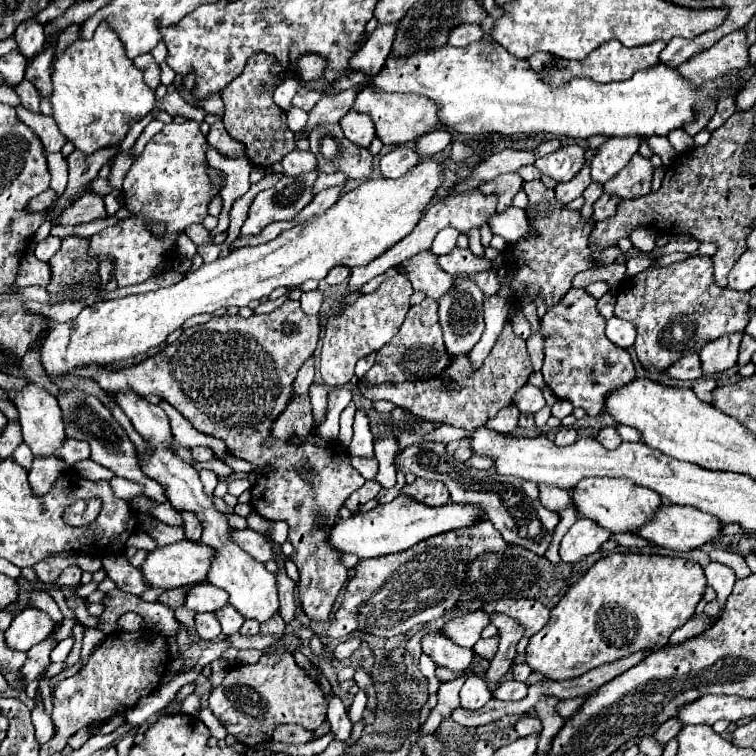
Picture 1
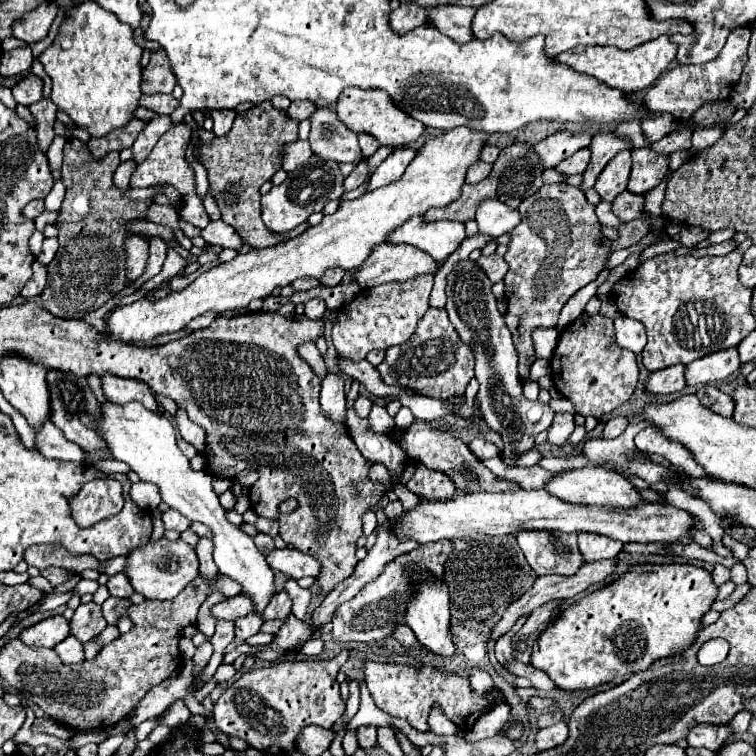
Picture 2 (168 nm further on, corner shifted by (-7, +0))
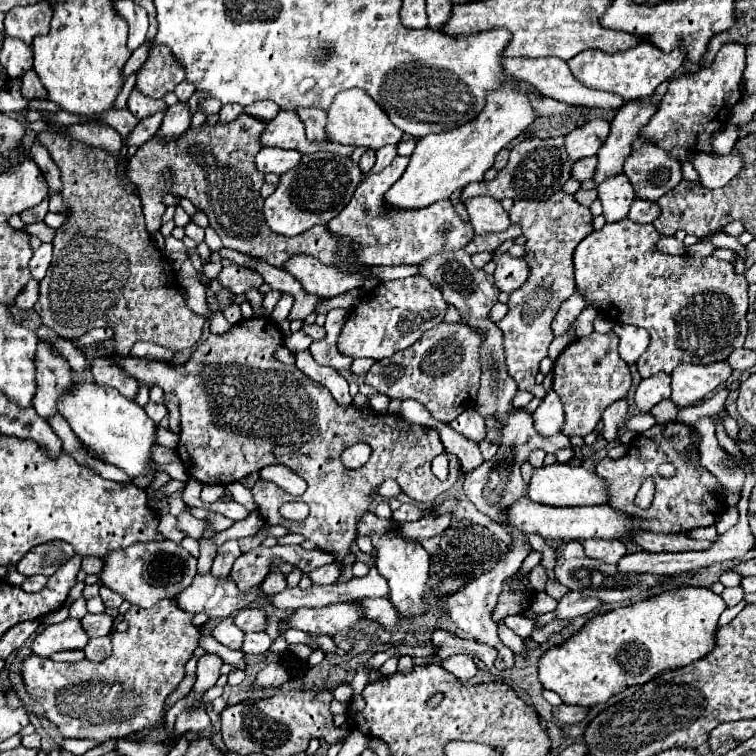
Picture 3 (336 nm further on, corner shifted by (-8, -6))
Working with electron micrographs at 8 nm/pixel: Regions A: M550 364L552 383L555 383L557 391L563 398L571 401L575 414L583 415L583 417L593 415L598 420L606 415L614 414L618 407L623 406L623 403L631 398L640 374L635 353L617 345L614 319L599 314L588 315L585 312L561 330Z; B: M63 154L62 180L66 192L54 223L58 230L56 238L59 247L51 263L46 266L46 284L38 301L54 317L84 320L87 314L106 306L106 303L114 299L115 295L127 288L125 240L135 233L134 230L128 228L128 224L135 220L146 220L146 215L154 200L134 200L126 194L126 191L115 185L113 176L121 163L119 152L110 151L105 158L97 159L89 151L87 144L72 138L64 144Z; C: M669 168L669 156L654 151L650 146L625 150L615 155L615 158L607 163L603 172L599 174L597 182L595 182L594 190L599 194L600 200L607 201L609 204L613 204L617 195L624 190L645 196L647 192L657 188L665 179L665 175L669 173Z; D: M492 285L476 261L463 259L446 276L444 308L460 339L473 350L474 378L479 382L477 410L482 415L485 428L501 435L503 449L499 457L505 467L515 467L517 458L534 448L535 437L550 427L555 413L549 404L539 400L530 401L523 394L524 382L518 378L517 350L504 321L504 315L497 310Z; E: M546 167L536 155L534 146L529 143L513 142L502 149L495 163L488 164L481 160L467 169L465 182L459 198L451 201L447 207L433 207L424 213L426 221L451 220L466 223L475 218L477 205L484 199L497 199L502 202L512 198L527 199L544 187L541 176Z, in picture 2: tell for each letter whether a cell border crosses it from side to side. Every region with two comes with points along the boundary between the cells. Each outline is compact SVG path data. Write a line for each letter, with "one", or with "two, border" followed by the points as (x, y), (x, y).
A: one
B: one
C: two, border (630, 150), (631, 169), (626, 185), (627, 189)
D: one
E: two, border (492, 165), (492, 169), (487, 176), (478, 182), (466, 184)

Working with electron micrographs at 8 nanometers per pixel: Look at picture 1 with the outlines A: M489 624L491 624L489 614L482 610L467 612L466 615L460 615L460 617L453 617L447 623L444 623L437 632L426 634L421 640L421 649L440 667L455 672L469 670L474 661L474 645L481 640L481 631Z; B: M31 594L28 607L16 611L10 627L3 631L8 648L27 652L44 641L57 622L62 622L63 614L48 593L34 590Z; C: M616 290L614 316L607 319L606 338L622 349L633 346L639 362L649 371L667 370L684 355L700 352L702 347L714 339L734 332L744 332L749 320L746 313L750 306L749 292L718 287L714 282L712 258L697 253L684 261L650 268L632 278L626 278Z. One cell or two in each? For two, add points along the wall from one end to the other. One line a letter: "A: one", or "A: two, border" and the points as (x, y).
A: two, border (438, 632), (462, 646), (472, 648)
B: two, border (28, 606), (32, 605), (41, 608), (56, 622)
C: two, border (614, 316), (624, 318), (634, 327), (636, 334), (633, 345)

